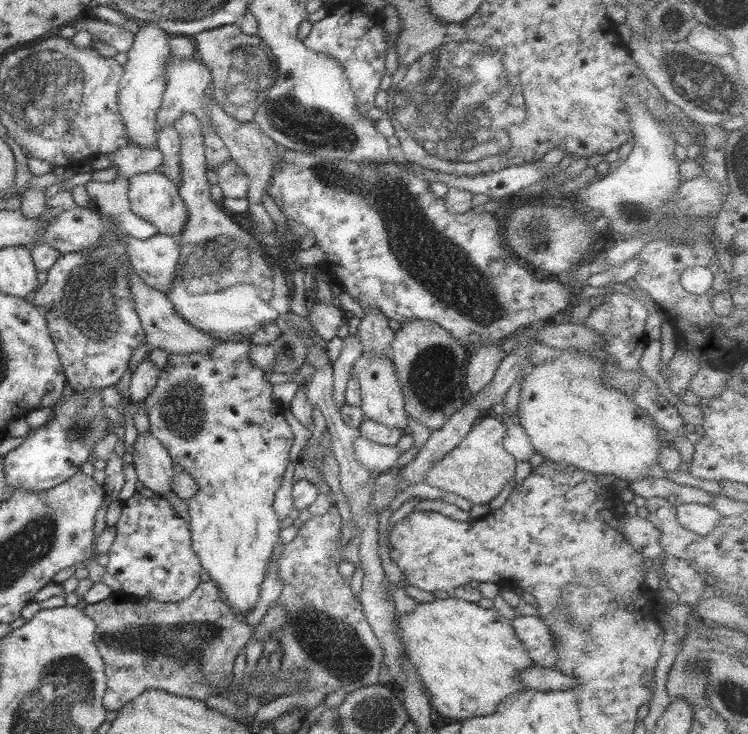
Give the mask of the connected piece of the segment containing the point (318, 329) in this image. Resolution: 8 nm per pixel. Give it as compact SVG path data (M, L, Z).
M336 300L329 303L317 302L308 315L312 330L326 343L338 334L338 327L343 324L347 315Z

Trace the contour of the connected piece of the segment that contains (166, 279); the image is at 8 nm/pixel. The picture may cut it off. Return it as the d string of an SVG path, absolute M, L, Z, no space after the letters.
M156 234L148 240L138 240L126 236L126 255L131 267L141 276L141 279L160 292L168 292L172 286L172 278L176 272L176 260L180 260L180 243L173 236Z

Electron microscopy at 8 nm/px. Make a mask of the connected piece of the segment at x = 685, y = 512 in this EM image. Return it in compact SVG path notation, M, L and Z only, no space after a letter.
M690 503L677 507L677 518L683 528L704 537L713 532L722 515L713 506Z

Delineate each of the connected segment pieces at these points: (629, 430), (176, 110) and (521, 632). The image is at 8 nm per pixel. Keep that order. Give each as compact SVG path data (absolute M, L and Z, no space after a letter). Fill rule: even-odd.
M563 350L563 354L556 356L556 360L548 360L544 364L538 364L531 366L523 378L522 388L520 392L519 400L519 416L521 419L521 426L525 429L525 432L530 438L530 442L533 444L535 453L542 455L546 460L554 462L555 464L568 464L574 466L580 471L590 472L592 475L614 475L620 480L626 480L628 483L636 482L636 480L644 480L649 478L649 469L651 466L658 463L660 455L660 448L666 445L663 439L661 430L657 428L657 425L650 419L647 411L641 410L636 404L633 404L631 398L627 394L623 394L620 390L608 387L604 385L602 380L602 355L591 355L586 352L580 352L575 350Z
M171 56L166 64L166 90L163 94L163 100L158 112L156 112L156 132L162 131L162 127L168 127L173 122L182 116L184 112L190 112L194 116L198 116L203 126L209 126L208 109L204 109L204 98L212 96L212 73L208 70L208 66L204 65L198 57L183 60L176 56Z
M536 616L516 617L511 623L534 667L556 668L558 651L548 625Z

